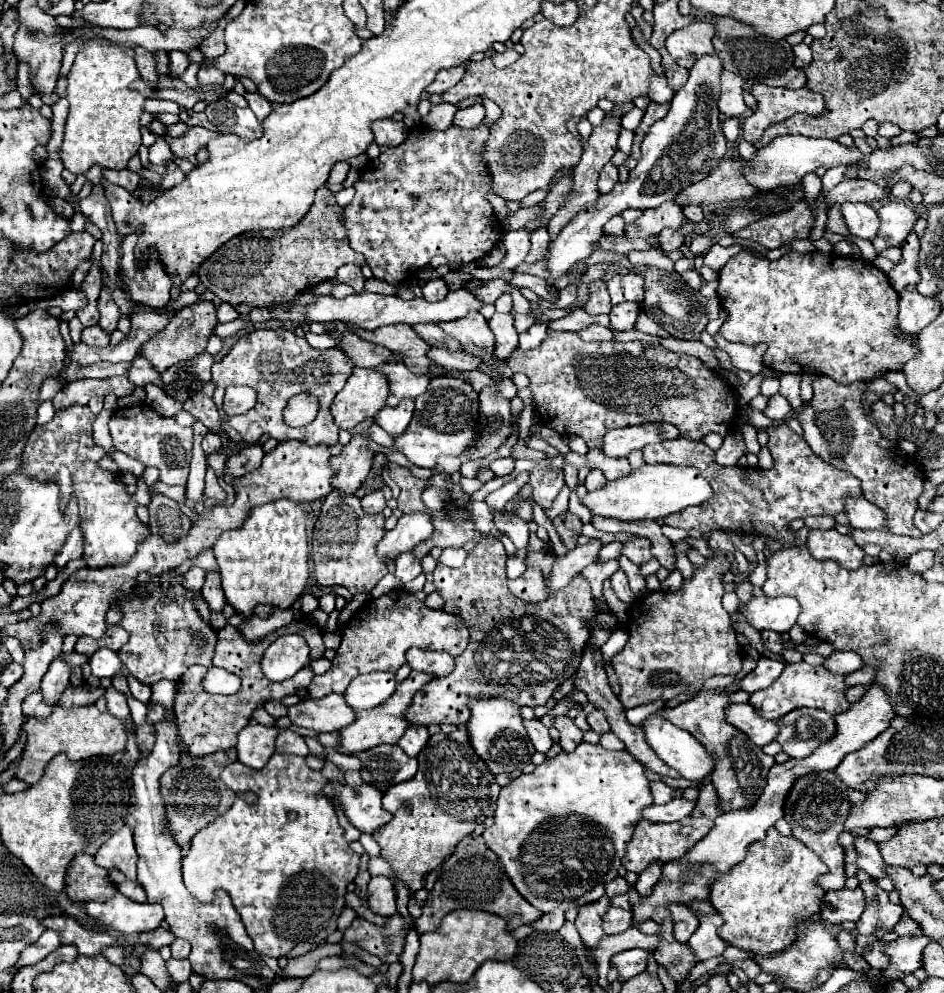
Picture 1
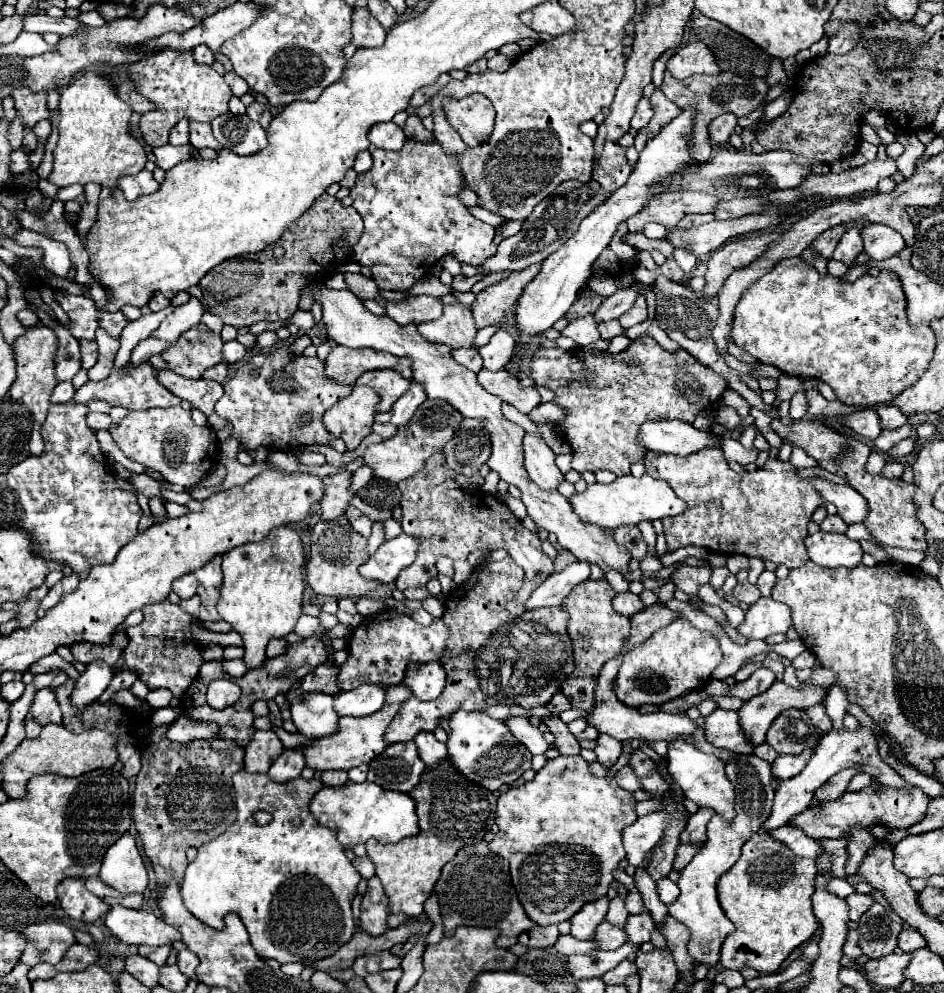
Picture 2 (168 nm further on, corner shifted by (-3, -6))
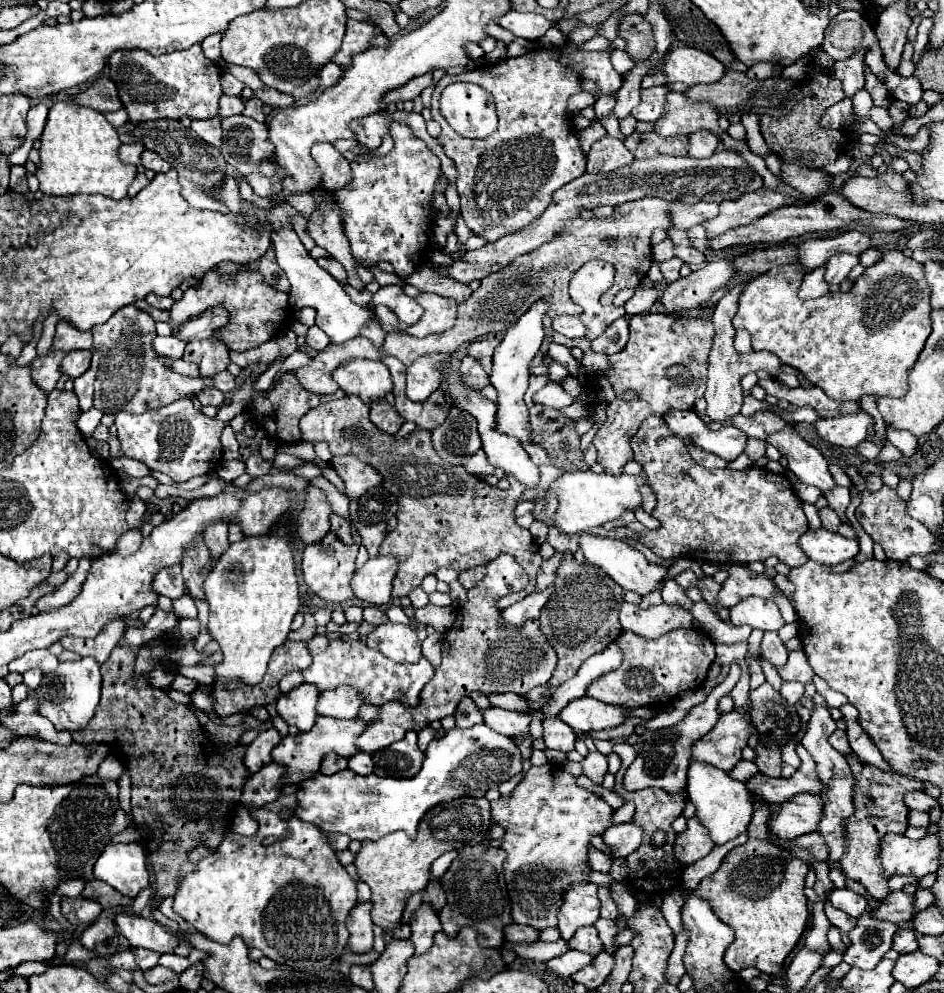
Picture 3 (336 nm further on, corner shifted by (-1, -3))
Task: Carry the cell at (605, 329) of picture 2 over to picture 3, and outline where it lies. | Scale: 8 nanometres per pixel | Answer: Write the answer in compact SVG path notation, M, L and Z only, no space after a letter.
M622 316L614 320L604 334L600 334L596 340L592 340L592 350L602 354L616 354L626 346L628 340L628 320Z

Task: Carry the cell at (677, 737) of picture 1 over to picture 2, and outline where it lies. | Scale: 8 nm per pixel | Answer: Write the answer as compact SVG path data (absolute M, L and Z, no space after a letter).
M686 741L670 743L666 757L668 757L668 771L670 771L672 779L684 791L686 799L694 801L700 807L714 809L718 815L724 815L724 819L732 819L732 815L736 815L736 811L734 811L734 785L728 781L726 773L724 773L724 763L718 757L706 755Z

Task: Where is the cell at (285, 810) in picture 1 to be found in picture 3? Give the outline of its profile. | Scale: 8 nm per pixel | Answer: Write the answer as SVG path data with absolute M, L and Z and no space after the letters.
M284 794L272 804L252 808L250 816L260 824L258 832L248 838L230 832L212 854L196 862L196 868L180 882L174 896L174 910L210 940L230 944L234 936L242 936L248 948L262 950L264 956L282 966L318 970L330 966L346 948L350 936L346 918L356 906L356 882L338 862L336 852L318 826L296 816L288 820L280 816L282 810L292 810L294 806L296 794Z

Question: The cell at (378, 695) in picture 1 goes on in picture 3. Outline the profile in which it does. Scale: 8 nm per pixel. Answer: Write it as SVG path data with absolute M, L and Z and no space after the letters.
M340 686L320 694L318 712L322 716L334 716L334 718L356 718L364 704L366 698L362 696L362 692L358 692L352 686Z

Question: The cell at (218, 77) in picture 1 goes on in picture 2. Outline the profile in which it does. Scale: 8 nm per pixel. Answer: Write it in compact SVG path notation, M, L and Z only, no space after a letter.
M164 49L160 51L160 55L152 55L146 61L130 65L128 77L134 81L136 91L156 105L154 111L144 113L140 119L142 139L152 147L166 145L170 129L184 117L190 121L210 123L214 117L224 115L232 97L232 91L226 85L224 77L218 75L210 65L196 63L192 51Z

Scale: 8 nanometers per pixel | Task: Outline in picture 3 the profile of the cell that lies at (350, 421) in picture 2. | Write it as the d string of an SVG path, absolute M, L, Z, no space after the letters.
M344 396L340 400L332 400L312 408L300 420L302 440L318 442L324 440L330 446L332 456L344 456L348 452L362 454L364 450L372 450L380 456L380 460L370 460L384 476L384 486L400 486L398 494L398 526L386 536L380 546L382 554L398 556L398 574L392 584L392 596L408 596L414 588L422 584L428 574L434 574L440 566L454 568L456 572L476 568L478 564L486 564L494 560L498 554L510 554L518 560L518 564L528 572L530 584L522 592L502 597L497 602L499 610L515 604L534 592L536 572L542 564L542 556L538 552L538 544L526 528L516 524L516 500L522 496L526 486L520 484L512 476L506 476L510 483L508 490L500 490L498 486L490 486L480 478L468 474L464 466L446 464L432 448L432 440L428 432L414 430L404 440L394 440L392 436L378 432L368 418L370 408L358 400L358 396Z

